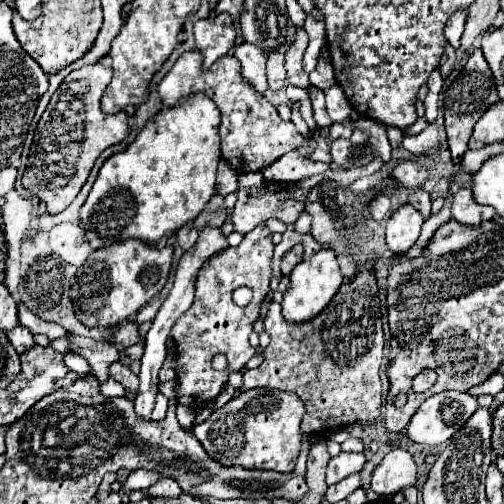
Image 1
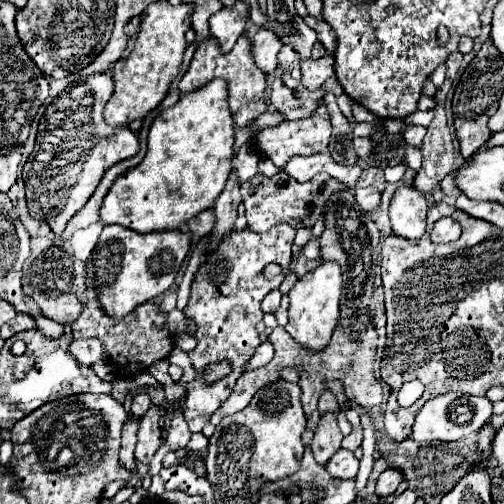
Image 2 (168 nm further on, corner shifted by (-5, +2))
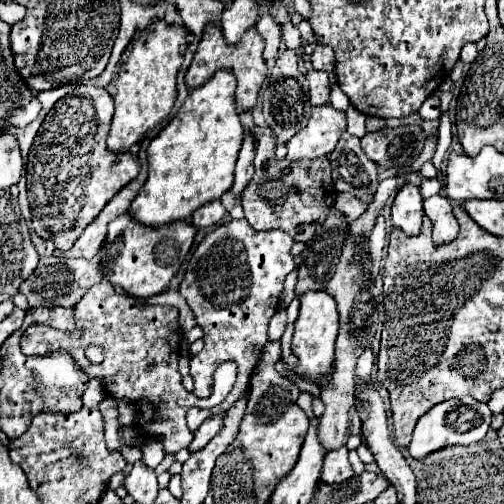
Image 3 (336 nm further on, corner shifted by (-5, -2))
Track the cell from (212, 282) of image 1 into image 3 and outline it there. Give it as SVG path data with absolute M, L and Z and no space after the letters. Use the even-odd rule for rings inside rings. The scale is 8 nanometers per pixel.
M238 219L238 221L228 221L228 223L218 225L212 233L208 233L202 239L202 243L192 253L184 281L180 283L180 293L186 299L186 303L190 305L190 309L194 311L196 323L204 329L204 349L198 355L194 355L190 361L190 375L194 377L194 395L198 395L202 399L210 397L212 375L222 361L234 361L238 365L238 377L236 377L234 389L232 389L232 393L228 393L228 397L218 407L188 411L186 419L188 419L188 427L192 433L196 433L196 429L202 425L204 419L224 413L232 405L232 401L236 401L236 397L240 397L240 393L244 393L248 389L252 369L258 363L264 345L268 343L268 323L270 323L272 315L276 313L280 293L284 287L284 279L294 269L294 259L290 255L292 243L294 243L292 237L284 231L254 231L246 219Z

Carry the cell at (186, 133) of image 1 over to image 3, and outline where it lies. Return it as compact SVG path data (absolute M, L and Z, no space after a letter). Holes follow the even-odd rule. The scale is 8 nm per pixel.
M220 69L216 71L208 83L200 85L200 89L192 89L188 99L184 101L184 105L180 107L180 111L176 113L176 117L158 133L156 139L152 139L150 147L148 147L148 181L144 183L142 191L138 193L138 197L132 201L128 213L148 225L148 227L162 227L166 223L174 223L174 221L182 221L182 219L190 219L192 213L214 201L220 199L222 193L226 193L232 187L234 181L234 165L236 165L236 157L242 145L242 123L238 119L236 113L236 101L234 101L234 91L236 91L236 77L232 77L232 73L228 73L228 69Z

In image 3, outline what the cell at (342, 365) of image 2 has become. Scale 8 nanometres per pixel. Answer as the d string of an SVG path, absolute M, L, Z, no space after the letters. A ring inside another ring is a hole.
M212 415L210 419L206 419L200 429L194 433L194 441L190 443L190 453L194 451L200 451L204 449L204 445L208 445L208 441L220 431L220 425L222 425L222 415Z

